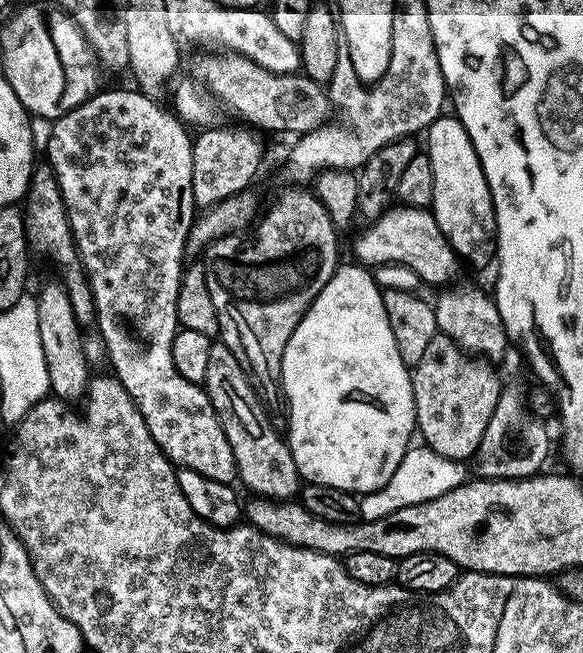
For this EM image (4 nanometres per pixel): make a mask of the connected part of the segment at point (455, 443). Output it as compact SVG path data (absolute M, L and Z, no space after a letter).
M426 358L418 365L418 372L424 376L416 374L412 377L419 435L424 435L423 443L439 456L464 462L474 456L482 442L499 400L502 380L486 368L487 365L481 365L476 366L466 360L444 360L440 364L444 376L428 377L432 364L431 359Z

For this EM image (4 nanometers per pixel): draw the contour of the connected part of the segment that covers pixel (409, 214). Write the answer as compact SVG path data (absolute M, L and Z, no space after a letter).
M395 207L384 210L389 212L381 211L381 216L357 240L355 259L364 266L401 264L414 270L425 285L446 283L456 268L458 257L448 245L448 239L442 234L435 216L422 208Z

